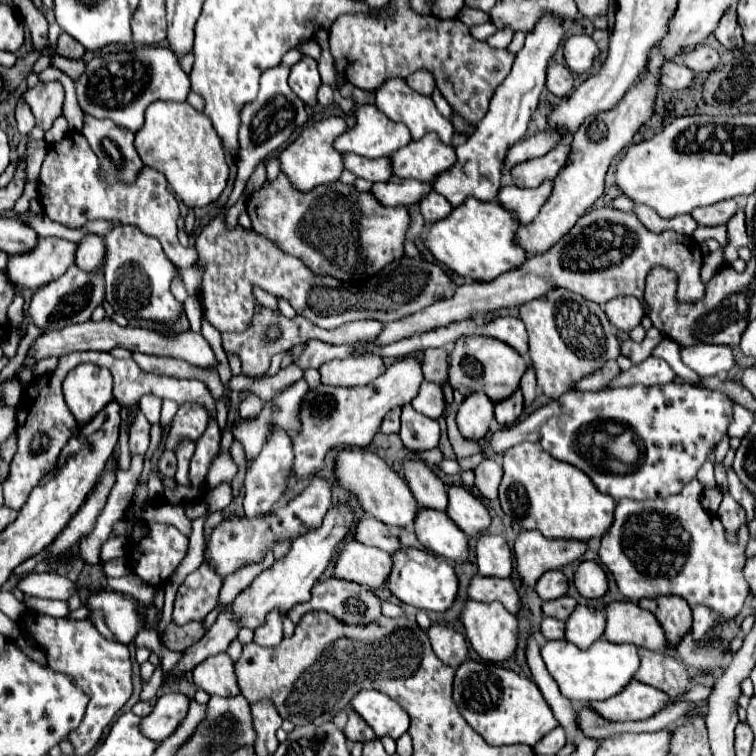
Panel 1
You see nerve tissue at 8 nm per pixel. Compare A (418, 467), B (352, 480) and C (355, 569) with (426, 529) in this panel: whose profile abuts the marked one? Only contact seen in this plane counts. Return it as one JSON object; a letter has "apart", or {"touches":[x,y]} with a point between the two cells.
{"A":{"touches":[433,509]},"B":{"touches":[416,516]},"C":"apart"}

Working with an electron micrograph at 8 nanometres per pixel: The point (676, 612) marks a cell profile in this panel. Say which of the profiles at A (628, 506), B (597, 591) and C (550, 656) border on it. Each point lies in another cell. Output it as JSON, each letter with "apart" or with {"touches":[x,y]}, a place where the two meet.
{"A":{"touches":[668,594]},"B":"apart","C":"apart"}

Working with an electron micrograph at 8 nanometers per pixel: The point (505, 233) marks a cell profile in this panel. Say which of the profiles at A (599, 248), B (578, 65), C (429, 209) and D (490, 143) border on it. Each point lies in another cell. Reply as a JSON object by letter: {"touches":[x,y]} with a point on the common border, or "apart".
{"A":{"touches":[498,276]},"B":"apart","C":{"touches":[441,217]},"D":{"touches":[476,199]}}

